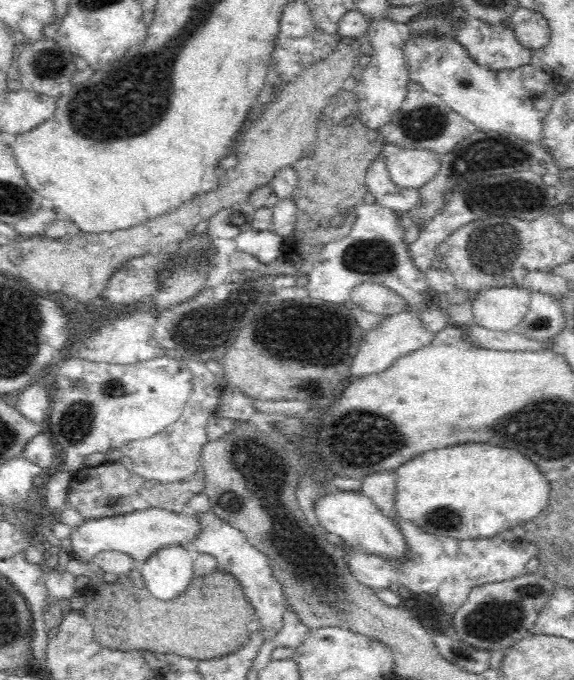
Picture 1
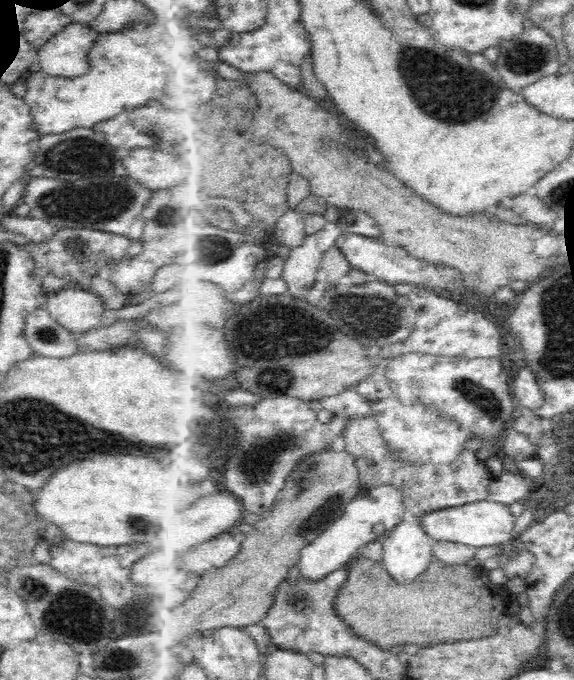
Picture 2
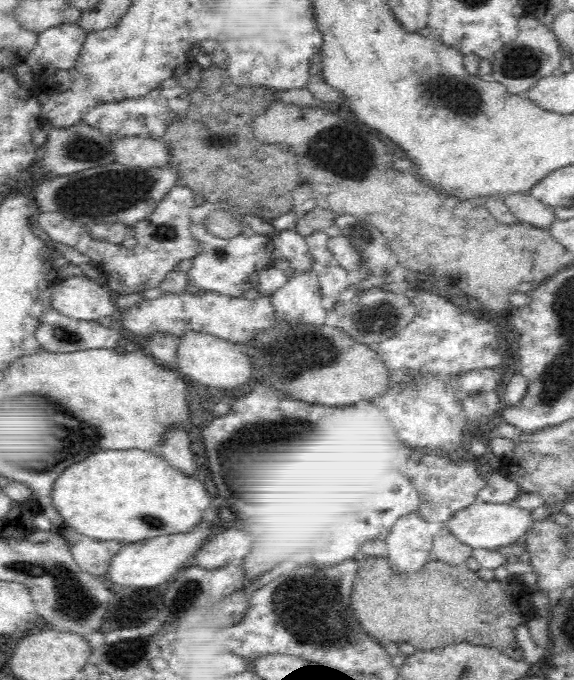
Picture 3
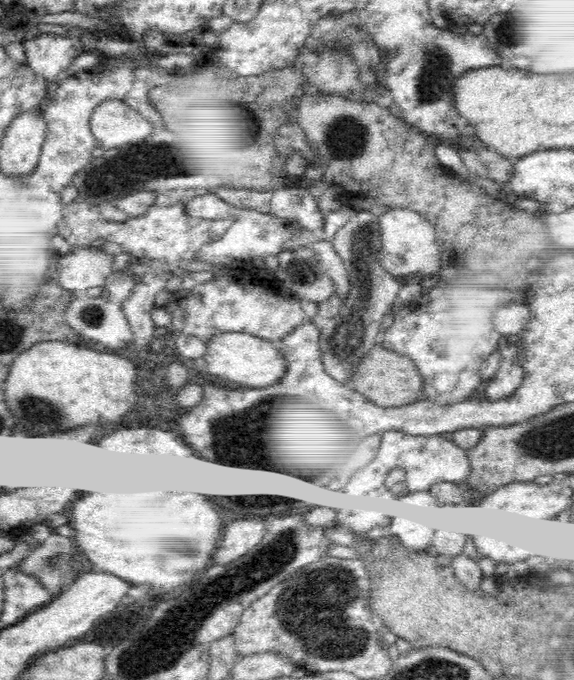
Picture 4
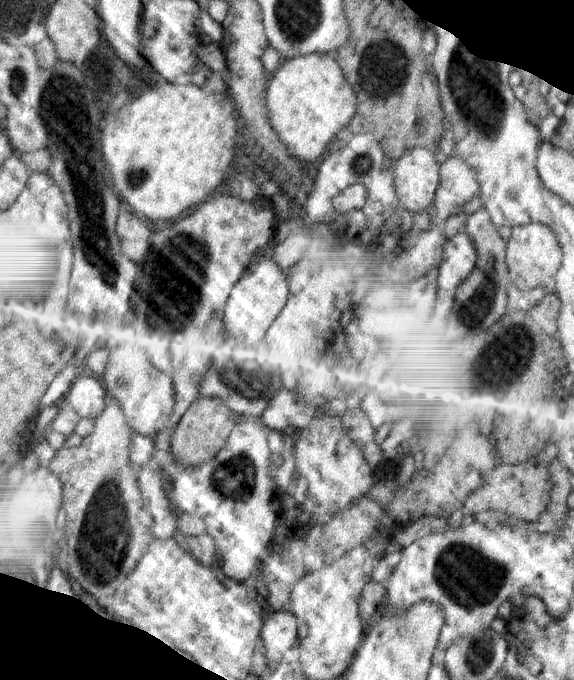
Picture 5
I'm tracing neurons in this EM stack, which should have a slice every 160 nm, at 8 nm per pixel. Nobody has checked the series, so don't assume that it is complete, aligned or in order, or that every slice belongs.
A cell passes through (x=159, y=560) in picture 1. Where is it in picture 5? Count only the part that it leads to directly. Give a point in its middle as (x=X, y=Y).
(x=86, y=397)

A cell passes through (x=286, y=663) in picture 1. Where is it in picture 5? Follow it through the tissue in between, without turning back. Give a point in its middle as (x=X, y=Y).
(x=12, y=177)

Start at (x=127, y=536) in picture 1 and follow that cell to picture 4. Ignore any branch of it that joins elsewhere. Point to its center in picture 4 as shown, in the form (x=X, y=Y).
(x=515, y=506)

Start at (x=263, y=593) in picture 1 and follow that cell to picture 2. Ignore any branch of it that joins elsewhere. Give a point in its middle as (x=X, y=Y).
(x=372, y=515)

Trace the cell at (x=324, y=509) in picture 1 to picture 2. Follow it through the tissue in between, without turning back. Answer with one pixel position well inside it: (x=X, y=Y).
(x=214, y=515)

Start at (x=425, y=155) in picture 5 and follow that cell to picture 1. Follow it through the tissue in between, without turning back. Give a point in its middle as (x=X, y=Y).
(x=501, y=309)

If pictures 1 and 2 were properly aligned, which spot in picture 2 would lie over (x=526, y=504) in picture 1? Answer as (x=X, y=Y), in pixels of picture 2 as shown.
(x=47, y=510)

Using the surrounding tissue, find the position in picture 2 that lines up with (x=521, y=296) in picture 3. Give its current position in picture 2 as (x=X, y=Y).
(x=521, y=290)

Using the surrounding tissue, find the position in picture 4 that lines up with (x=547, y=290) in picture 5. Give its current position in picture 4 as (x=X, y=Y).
(x=139, y=98)

